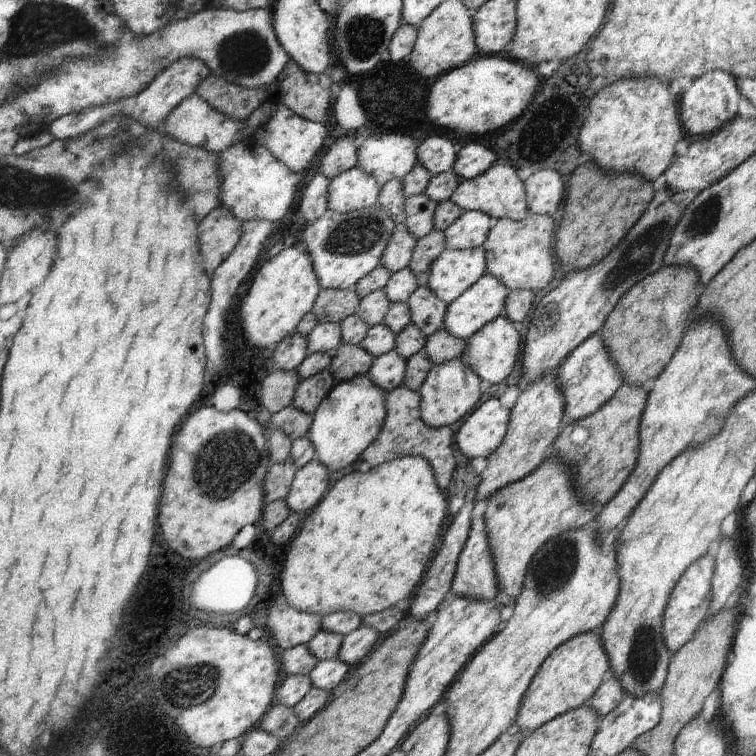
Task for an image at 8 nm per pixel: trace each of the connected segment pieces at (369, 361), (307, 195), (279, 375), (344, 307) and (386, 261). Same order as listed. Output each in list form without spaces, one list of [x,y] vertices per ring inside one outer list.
[[[344,343],[334,350],[329,366],[334,375],[336,384],[352,378],[367,375],[370,366],[373,366],[374,357],[368,354],[360,345]]]
[[[318,172],[310,184],[303,188],[300,199],[300,214],[307,224],[318,220],[328,210],[328,185],[330,179]]]
[[[276,370],[264,379],[261,403],[272,415],[283,408],[292,406],[297,386],[301,380],[296,370]]]
[[[352,288],[343,291],[321,289],[311,311],[318,323],[341,323],[345,318],[355,314],[360,301]]]
[[[398,223],[382,253],[380,265],[385,266],[391,273],[408,267],[416,241],[406,225]]]

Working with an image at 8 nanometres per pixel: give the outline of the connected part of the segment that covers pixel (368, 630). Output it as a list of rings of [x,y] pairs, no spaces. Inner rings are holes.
[[[364,625],[358,627],[354,632],[343,636],[337,658],[344,664],[354,668],[361,664],[369,652],[374,650],[374,644],[379,634],[372,627]]]

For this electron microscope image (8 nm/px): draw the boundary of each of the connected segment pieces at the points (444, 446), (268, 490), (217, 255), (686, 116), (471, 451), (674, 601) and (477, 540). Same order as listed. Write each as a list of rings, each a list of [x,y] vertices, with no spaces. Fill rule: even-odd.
[[[404,384],[390,392],[386,392],[386,416],[384,424],[376,440],[361,454],[362,460],[366,460],[373,469],[397,458],[407,456],[422,457],[432,467],[438,486],[443,492],[446,492],[456,466],[456,460],[452,453],[452,428],[449,426],[432,428],[421,418],[411,420],[410,410],[412,407],[418,408],[420,401],[419,392],[410,390]]]
[[[291,459],[283,463],[272,464],[263,480],[263,494],[266,503],[282,500],[287,497],[297,466]]]
[[[216,207],[198,224],[198,246],[202,266],[208,274],[212,274],[234,250],[242,231],[241,221],[224,207]]]
[[[713,70],[694,79],[689,90],[679,97],[679,118],[685,134],[702,137],[719,131],[738,112],[741,92],[735,80],[727,72]]]
[[[496,398],[489,399],[473,410],[456,432],[456,444],[468,458],[487,458],[507,435],[511,410],[504,410]]]
[[[710,552],[691,564],[679,578],[670,593],[662,621],[662,636],[667,649],[673,654],[690,642],[709,614],[711,578],[715,570],[715,553]]]
[[[471,520],[468,538],[457,560],[451,590],[456,596],[474,600],[494,601],[499,593],[497,576],[485,520]]]

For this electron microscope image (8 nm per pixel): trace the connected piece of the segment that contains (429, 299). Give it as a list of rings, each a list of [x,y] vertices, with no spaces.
[[[428,286],[416,288],[406,304],[409,306],[411,322],[425,337],[442,328],[447,304],[440,300]]]

